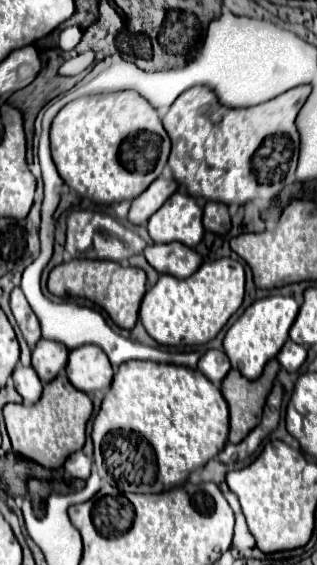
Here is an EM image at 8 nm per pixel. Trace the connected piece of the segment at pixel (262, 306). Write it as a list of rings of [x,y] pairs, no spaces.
[[[268,296],[256,300],[244,310],[244,314],[228,328],[224,338],[224,352],[228,354],[232,368],[240,370],[246,378],[256,380],[266,362],[278,354],[278,350],[288,340],[288,330],[298,316],[298,302],[292,296]]]

